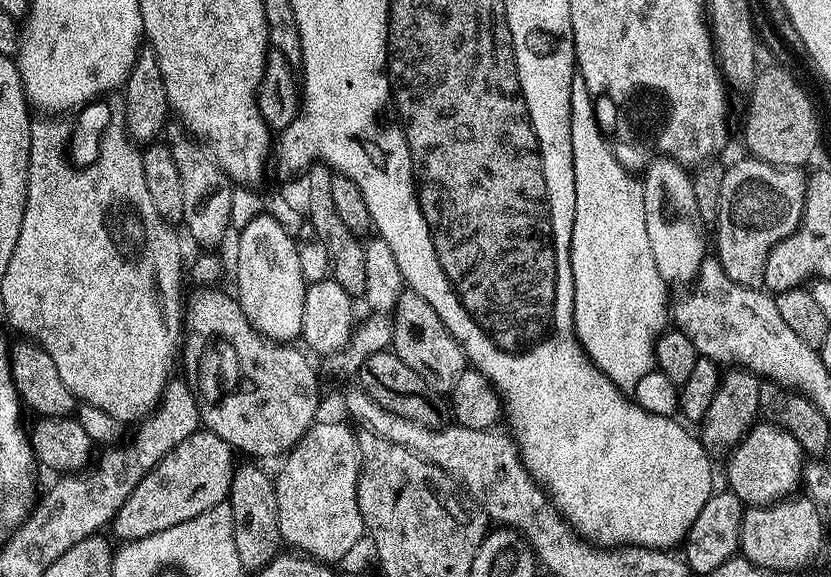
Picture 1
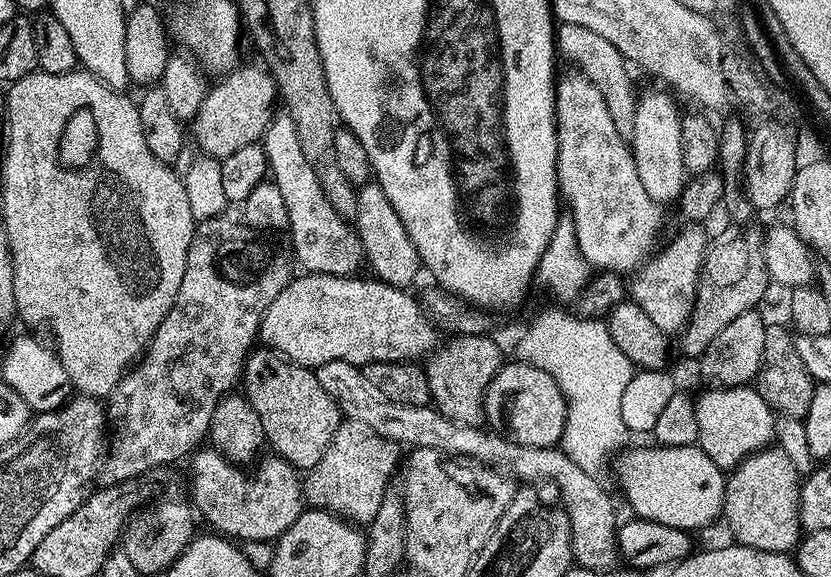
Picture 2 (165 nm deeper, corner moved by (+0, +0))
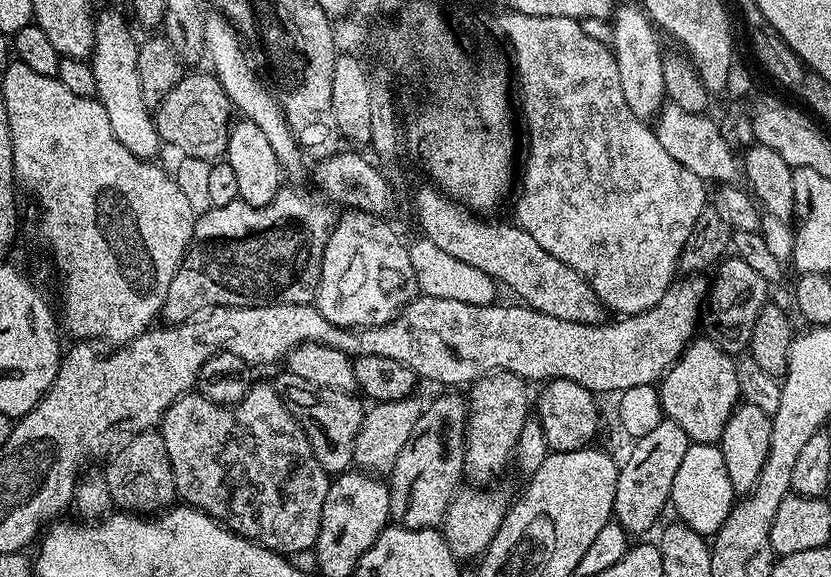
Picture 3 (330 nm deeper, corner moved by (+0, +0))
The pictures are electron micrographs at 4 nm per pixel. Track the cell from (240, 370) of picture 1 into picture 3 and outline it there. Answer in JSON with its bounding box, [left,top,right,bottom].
[274,370,365,474]

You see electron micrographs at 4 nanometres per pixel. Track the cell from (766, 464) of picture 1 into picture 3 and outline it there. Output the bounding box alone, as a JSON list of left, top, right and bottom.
[659,338,742,444]

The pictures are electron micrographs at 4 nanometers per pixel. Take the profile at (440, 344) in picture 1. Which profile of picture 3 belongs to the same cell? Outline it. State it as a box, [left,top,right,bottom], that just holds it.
[464,372,530,485]

